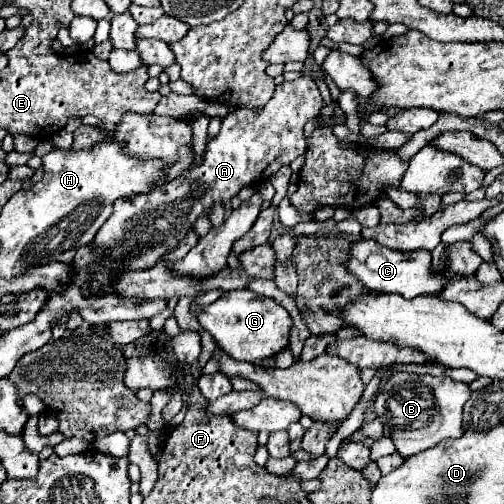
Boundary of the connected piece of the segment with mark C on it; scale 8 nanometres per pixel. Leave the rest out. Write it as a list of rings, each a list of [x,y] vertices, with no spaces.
[[[354,240],[350,242],[350,252],[346,260],[346,270],[354,274],[366,288],[376,290],[376,292],[398,292],[406,298],[414,298],[420,294],[438,294],[446,282],[450,280],[452,272],[444,270],[442,274],[436,274],[430,264],[432,256],[426,250],[416,250],[416,252],[398,252],[380,246],[374,240]]]

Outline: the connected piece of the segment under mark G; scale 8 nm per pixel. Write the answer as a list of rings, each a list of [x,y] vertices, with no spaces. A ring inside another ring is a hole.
[[[252,290],[226,292],[216,302],[192,310],[192,314],[200,326],[214,336],[216,344],[234,360],[254,362],[274,356],[288,346],[288,332],[292,326],[288,312],[274,298],[260,298]]]

